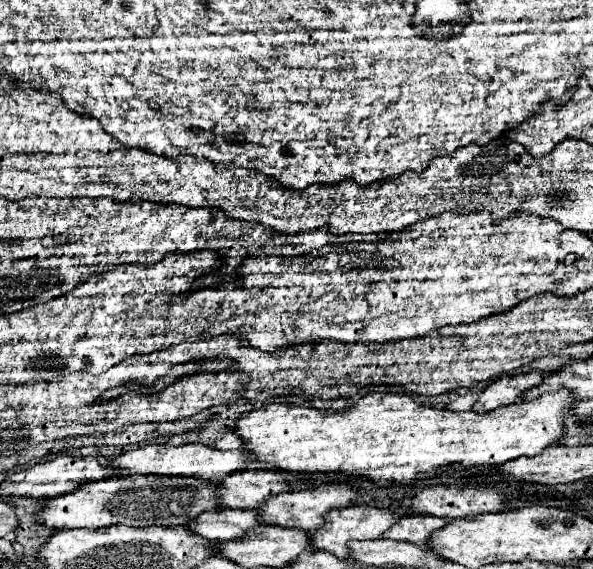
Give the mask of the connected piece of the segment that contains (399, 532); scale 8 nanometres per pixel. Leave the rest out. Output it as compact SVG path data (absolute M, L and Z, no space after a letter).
M405 515L403 523L395 523L391 531L387 531L385 539L395 541L407 541L415 545L427 545L431 541L433 531L445 527L447 521L441 517L429 517L429 515Z

